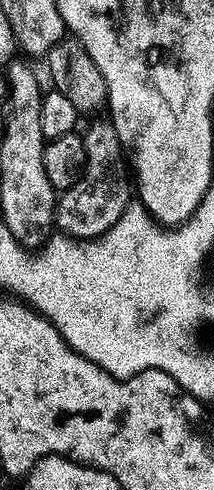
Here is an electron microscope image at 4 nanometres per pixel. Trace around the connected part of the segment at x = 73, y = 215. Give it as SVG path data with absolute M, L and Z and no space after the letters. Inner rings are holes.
M111 120L94 122L88 130L83 130L82 136L84 173L78 183L74 183L74 187L59 194L54 225L61 234L72 239L99 239L104 236L105 231L114 227L114 223L118 223L118 219L126 211L134 197L134 185L130 180L130 169Z

